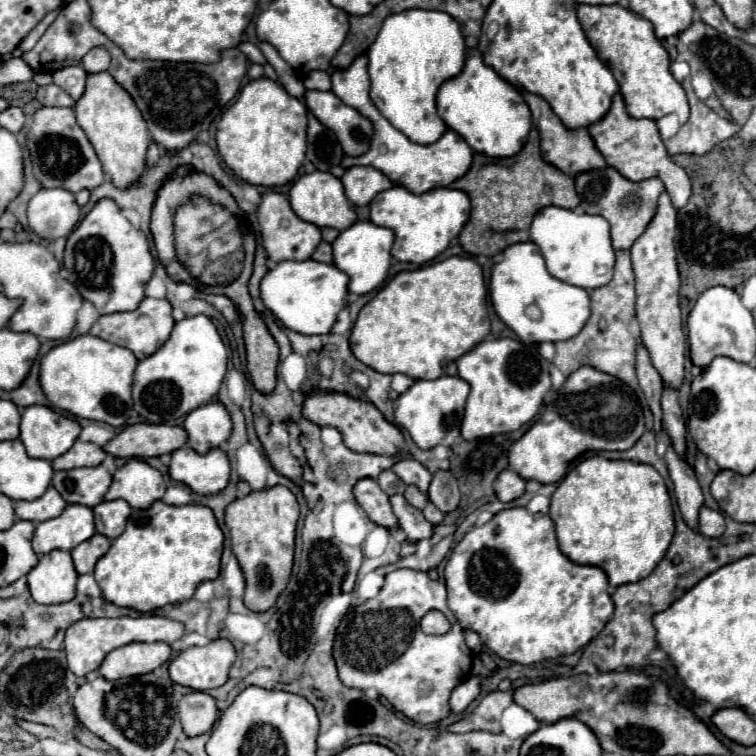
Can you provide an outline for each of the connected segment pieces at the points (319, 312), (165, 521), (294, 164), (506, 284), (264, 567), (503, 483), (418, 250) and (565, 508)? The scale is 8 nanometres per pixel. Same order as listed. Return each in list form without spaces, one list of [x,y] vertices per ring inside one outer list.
[[[282,261],[262,279],[260,291],[264,305],[296,333],[322,335],[330,333],[338,313],[346,307],[350,277],[328,263],[308,261]]]
[[[156,501],[152,507],[144,511],[138,511],[138,509],[132,511],[124,533],[118,539],[114,539],[110,551],[98,559],[94,577],[106,601],[120,607],[130,607],[130,609],[148,613],[170,603],[188,601],[202,581],[216,579],[220,575],[222,543],[224,543],[222,529],[218,527],[210,507],[204,507],[204,505],[174,507],[174,505]]]
[[[268,77],[250,81],[218,121],[216,143],[224,163],[240,179],[260,187],[286,185],[298,175],[304,161],[306,107],[300,99],[290,97],[280,83]]]
[[[532,241],[528,243],[516,243],[510,245],[504,253],[502,259],[494,265],[492,277],[490,277],[490,299],[492,305],[498,313],[498,317],[518,335],[522,343],[544,343],[544,341],[564,341],[582,331],[590,317],[590,297],[582,287],[568,285],[556,277],[552,277],[544,265],[544,257]]]
[[[286,487],[252,491],[226,507],[226,525],[232,537],[232,551],[246,579],[244,605],[256,613],[268,611],[286,589],[294,563],[294,537],[298,523],[298,501]]]
[[[506,469],[498,475],[498,479],[494,481],[494,491],[496,491],[496,497],[504,503],[508,501],[514,501],[518,499],[526,489],[526,481],[522,477],[518,477],[518,473]]]
[[[392,187],[370,203],[370,221],[380,227],[390,227],[396,235],[392,245],[392,257],[408,263],[428,263],[436,255],[440,255],[454,237],[458,237],[460,229],[470,217],[470,199],[464,191],[458,189],[432,189],[422,195],[414,195],[404,187]]]
[[[600,455],[584,459],[562,479],[558,489],[552,493],[548,515],[556,525],[560,551],[578,565],[600,567],[608,575],[612,587],[648,577],[664,557],[674,535],[672,501],[660,473],[652,465],[634,461],[610,461]]]

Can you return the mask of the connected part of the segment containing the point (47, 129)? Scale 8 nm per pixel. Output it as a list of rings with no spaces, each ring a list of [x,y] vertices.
[[[42,107],[34,113],[28,133],[28,151],[32,157],[34,175],[44,187],[62,187],[78,193],[82,189],[92,191],[104,183],[104,171],[94,147],[76,123],[70,107]]]

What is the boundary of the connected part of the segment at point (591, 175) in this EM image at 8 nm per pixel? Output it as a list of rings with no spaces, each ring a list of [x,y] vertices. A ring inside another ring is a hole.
[[[614,167],[604,169],[590,169],[584,173],[578,173],[574,177],[576,181],[576,193],[580,197],[580,205],[584,213],[590,215],[602,215],[608,219],[612,229],[612,245],[614,249],[630,249],[632,243],[644,233],[646,225],[652,221],[656,213],[656,201],[660,193],[664,191],[662,181],[658,179],[644,179],[644,181],[630,181],[622,177]]]

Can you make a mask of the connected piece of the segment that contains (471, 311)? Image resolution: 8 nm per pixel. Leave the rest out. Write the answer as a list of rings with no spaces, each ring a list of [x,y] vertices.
[[[448,257],[414,271],[402,271],[384,285],[376,297],[362,307],[350,335],[350,347],[356,359],[380,373],[404,373],[412,379],[438,379],[444,375],[450,361],[472,351],[488,333],[490,317],[482,267],[470,257]]]

